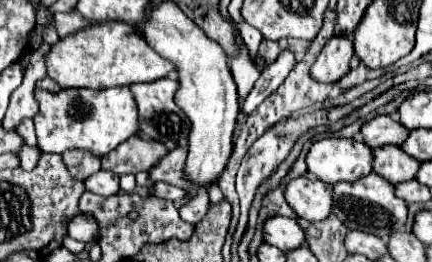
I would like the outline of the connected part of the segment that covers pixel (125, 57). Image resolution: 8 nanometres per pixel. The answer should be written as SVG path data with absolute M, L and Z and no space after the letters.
M107 21L93 25L85 31L69 35L55 43L47 53L47 75L55 79L63 89L69 87L89 87L89 89L109 89L117 85L149 83L167 77L175 71L175 65L159 57L141 37L137 27L117 21Z

